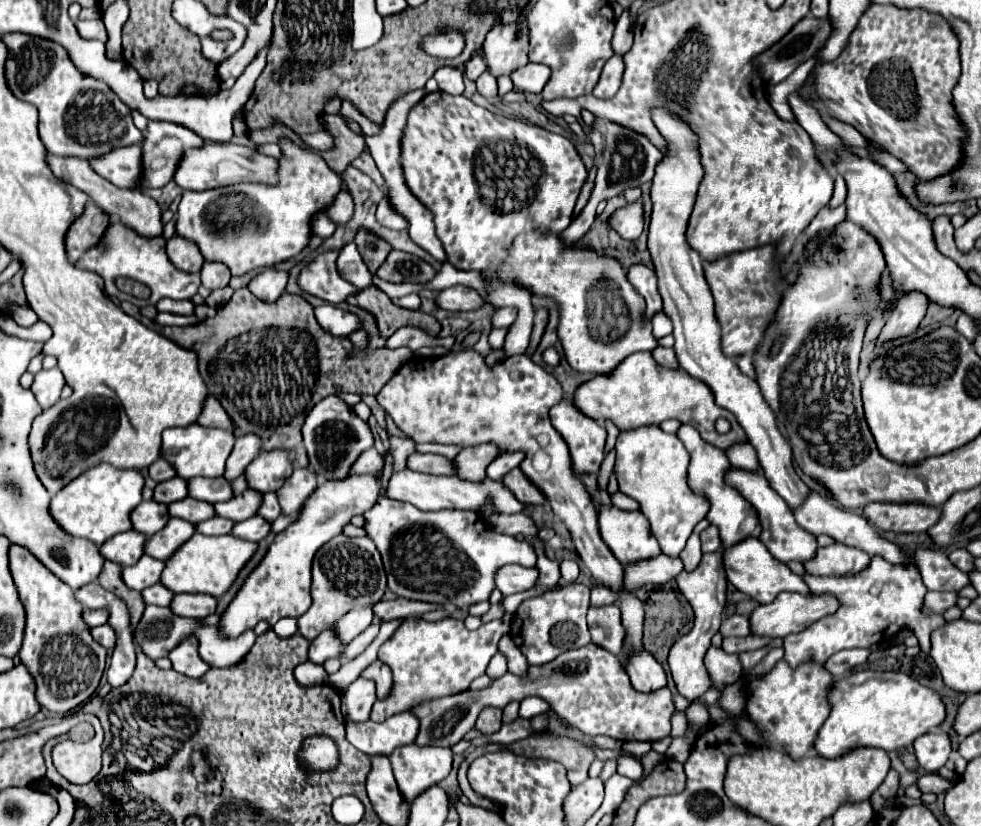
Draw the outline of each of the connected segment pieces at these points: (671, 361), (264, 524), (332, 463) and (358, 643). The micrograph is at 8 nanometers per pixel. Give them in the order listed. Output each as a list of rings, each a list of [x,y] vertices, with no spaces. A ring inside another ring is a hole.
[[[658,346],[658,348],[652,350],[652,356],[654,356],[654,360],[658,360],[658,364],[662,364],[662,366],[668,366],[668,368],[676,368],[676,366],[678,366],[678,360],[676,360],[672,348]]]
[[[252,516],[250,520],[238,522],[234,526],[234,532],[232,534],[238,536],[238,538],[244,538],[244,540],[250,540],[250,542],[260,542],[270,532],[272,532],[272,524],[268,520],[264,520],[262,516]]]
[[[326,396],[318,402],[302,426],[304,448],[308,452],[310,470],[322,480],[344,480],[348,478],[358,456],[374,446],[374,436],[368,422],[360,420],[354,410],[340,396]]]
[[[372,622],[370,628],[366,628],[364,632],[360,632],[360,636],[356,636],[356,638],[348,644],[346,656],[348,656],[348,658],[356,658],[358,654],[362,654],[364,648],[378,636],[378,628],[380,628],[380,624],[378,624],[378,622]]]

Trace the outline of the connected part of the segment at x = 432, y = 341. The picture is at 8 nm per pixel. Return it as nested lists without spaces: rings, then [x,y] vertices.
[[[404,326],[404,328],[398,328],[394,332],[394,336],[388,338],[386,342],[386,348],[398,348],[398,346],[406,346],[410,348],[412,352],[420,350],[420,348],[446,348],[446,350],[452,350],[454,346],[454,338],[448,336],[448,338],[438,338],[438,336],[430,336],[428,332],[420,330],[420,328],[414,328],[414,326]]]

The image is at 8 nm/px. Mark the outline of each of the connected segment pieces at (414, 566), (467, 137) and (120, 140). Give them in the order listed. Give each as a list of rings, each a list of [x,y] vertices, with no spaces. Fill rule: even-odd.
[[[380,498],[364,518],[366,532],[382,554],[388,588],[402,598],[454,604],[464,610],[470,604],[488,600],[494,590],[494,572],[500,566],[536,566],[536,552],[526,540],[496,534],[472,510],[422,512],[408,502]]]
[[[442,90],[426,94],[410,110],[406,136],[402,140],[402,168],[404,168],[404,178],[406,178],[408,188],[434,214],[436,236],[440,238],[440,242],[442,242],[442,246],[446,250],[448,262],[454,264],[456,268],[462,268],[462,270],[482,270],[482,268],[488,268],[490,264],[496,264],[504,256],[504,250],[510,248],[510,240],[514,240],[514,236],[518,236],[518,232],[528,232],[530,228],[542,228],[542,230],[552,230],[552,232],[560,234],[562,230],[566,230],[570,220],[572,220],[578,194],[580,194],[584,182],[588,180],[588,170],[584,168],[574,144],[568,138],[564,138],[560,134],[554,134],[554,132],[548,132],[548,130],[544,130],[540,126],[528,124],[524,120],[518,120],[518,118],[508,118],[508,116],[494,114],[494,112],[474,104],[466,96],[450,96],[448,92],[442,92]]]
[[[6,34],[4,42],[10,50],[10,56],[6,62],[8,86],[14,92],[14,96],[18,96],[20,100],[26,100],[38,108],[38,112],[40,112],[40,122],[38,122],[40,140],[50,154],[78,156],[78,158],[88,160],[90,156],[110,152],[110,148],[120,148],[126,144],[142,142],[142,132],[134,126],[130,108],[126,108],[126,104],[102,80],[82,74],[70,60],[68,52],[58,42],[30,36],[30,34]]]

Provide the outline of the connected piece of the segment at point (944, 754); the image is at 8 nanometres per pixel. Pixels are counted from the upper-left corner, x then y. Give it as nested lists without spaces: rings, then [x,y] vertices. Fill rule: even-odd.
[[[932,730],[914,742],[914,752],[926,772],[938,772],[952,752],[952,740],[946,732]]]

